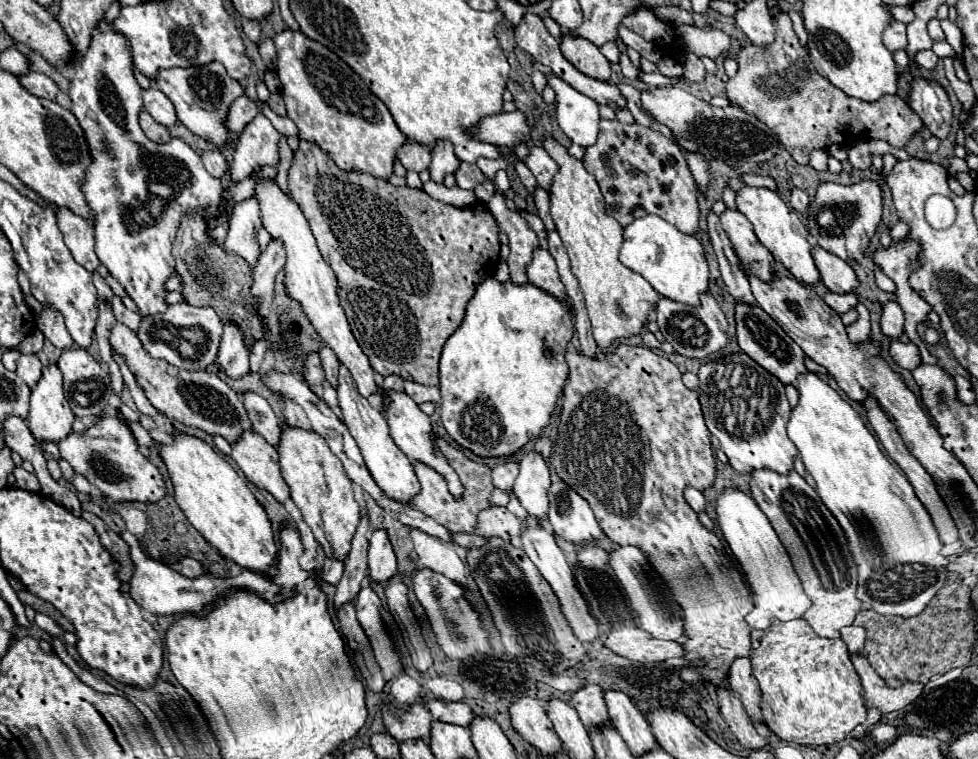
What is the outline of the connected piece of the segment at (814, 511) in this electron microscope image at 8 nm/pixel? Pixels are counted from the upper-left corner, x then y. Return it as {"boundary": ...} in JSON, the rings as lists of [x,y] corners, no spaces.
{"boundary":[[[755,470],[749,484],[753,500],[769,518],[777,536],[787,548],[795,572],[805,588],[805,594],[813,602],[813,606],[803,614],[803,618],[819,636],[837,638],[839,630],[853,624],[855,614],[861,610],[861,602],[855,596],[857,570],[849,550],[845,548],[843,528],[823,504],[819,494],[795,470],[791,470],[789,474]]]}

